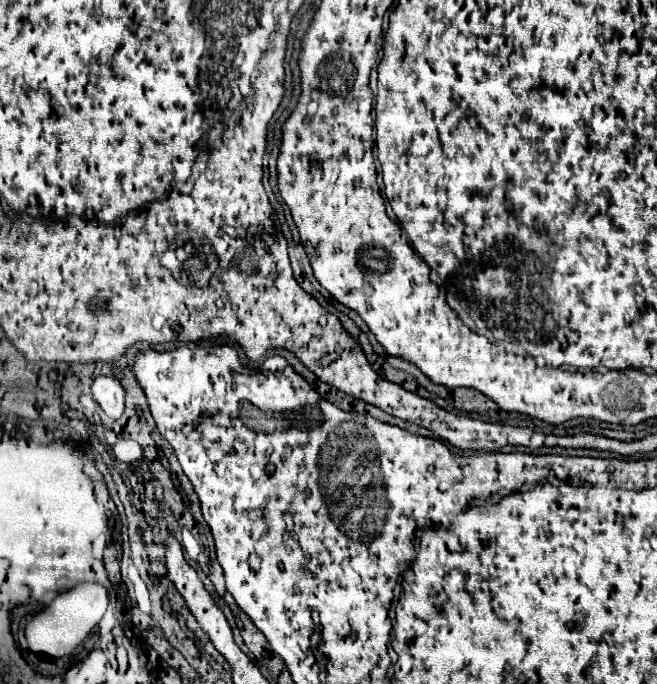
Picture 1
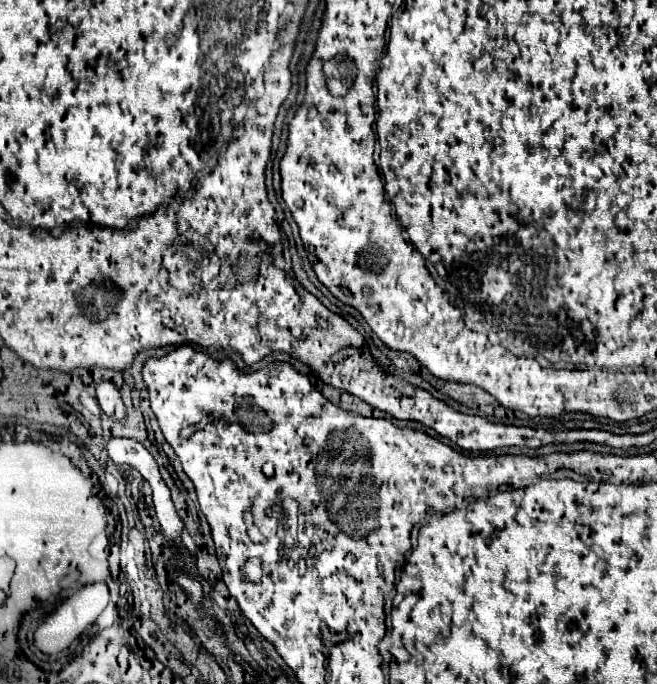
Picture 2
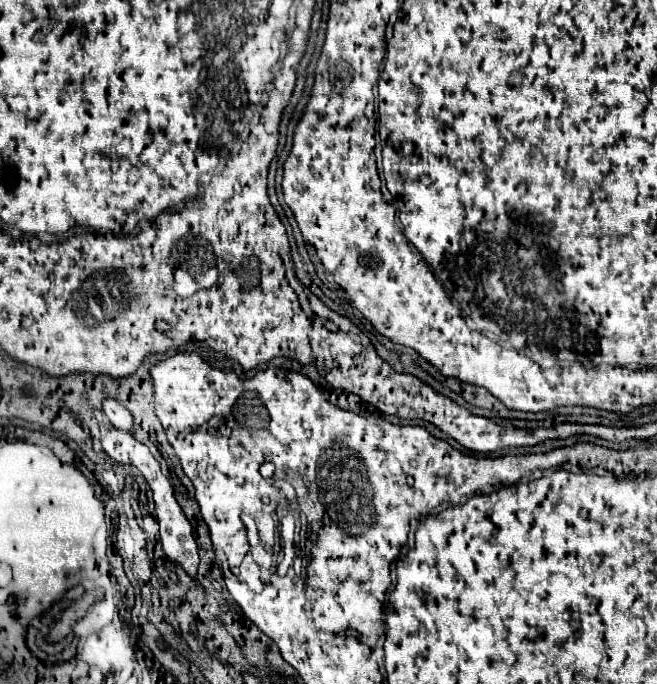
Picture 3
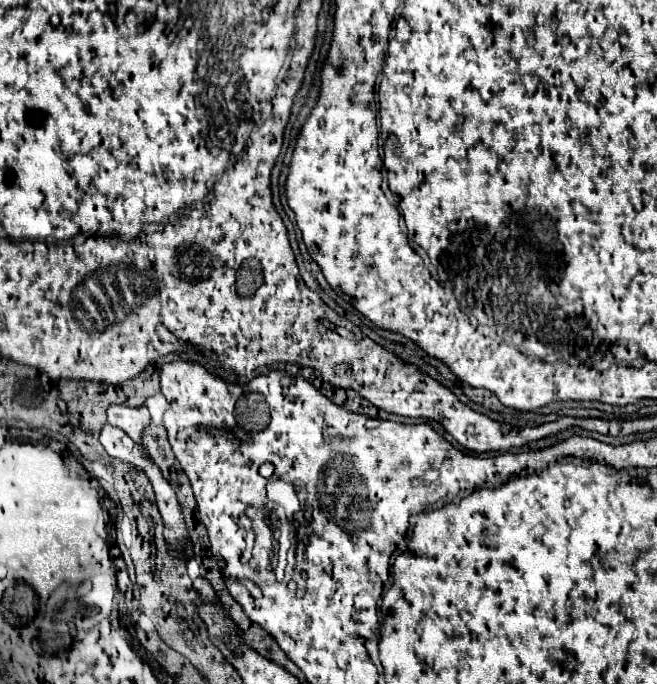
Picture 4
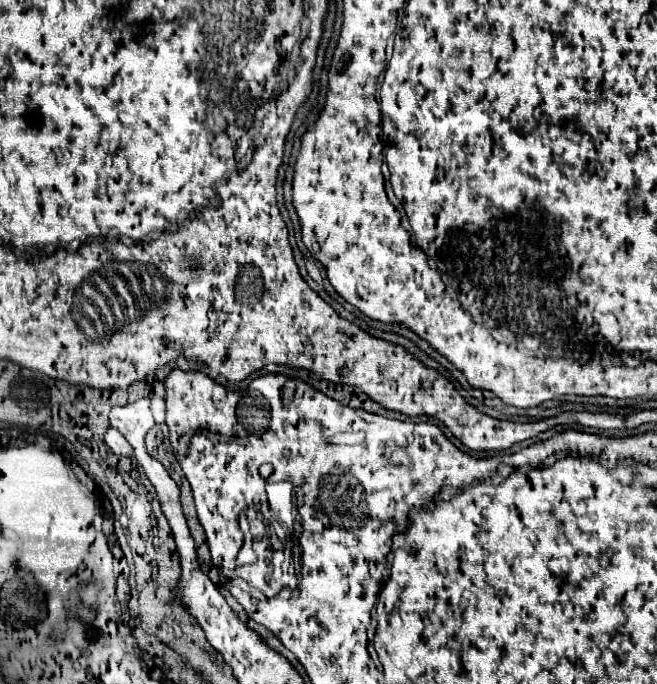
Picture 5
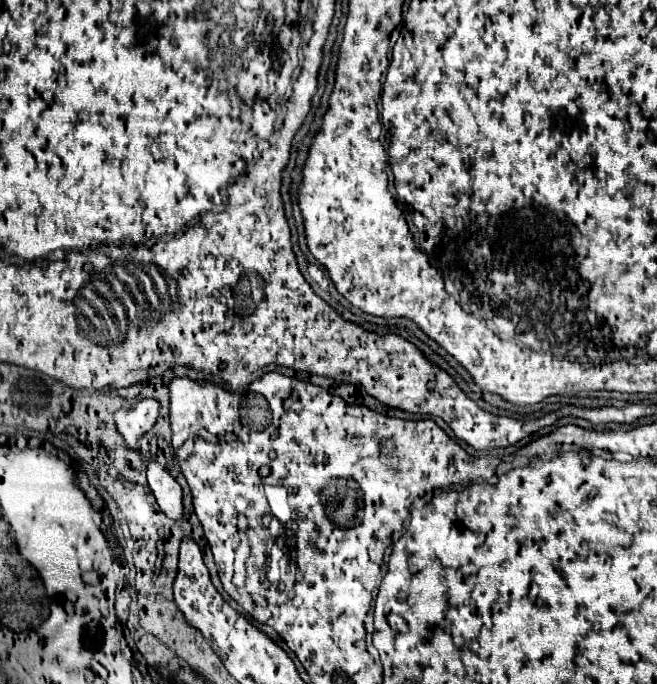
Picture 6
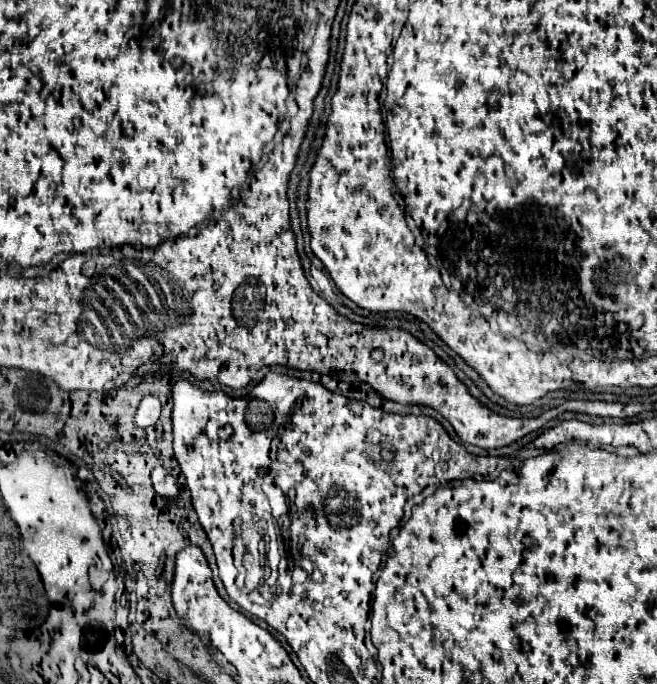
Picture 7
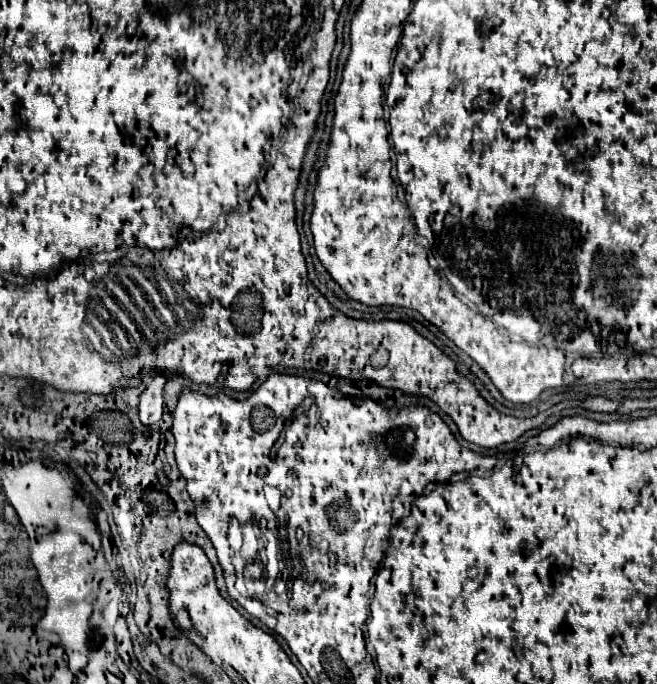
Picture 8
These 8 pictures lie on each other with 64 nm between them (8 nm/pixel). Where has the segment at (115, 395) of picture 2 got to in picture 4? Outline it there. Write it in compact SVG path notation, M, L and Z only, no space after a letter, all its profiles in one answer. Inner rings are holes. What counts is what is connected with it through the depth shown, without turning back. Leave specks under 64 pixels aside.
M112 404L108 408L108 424L122 428L132 440L140 442L140 434L144 430L144 426L150 424L150 412L146 406L128 408L128 406Z

